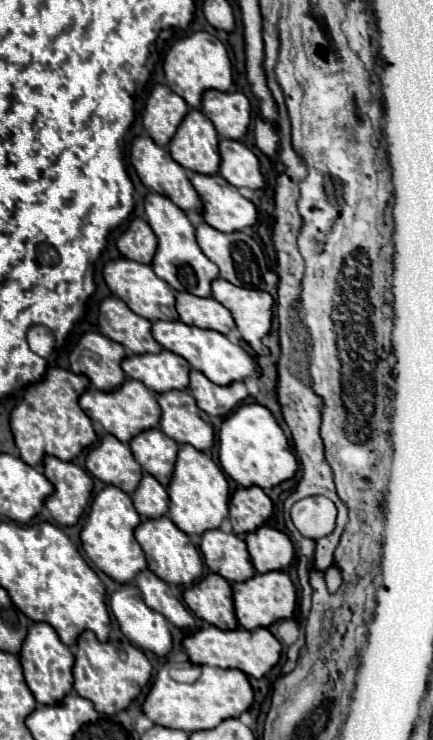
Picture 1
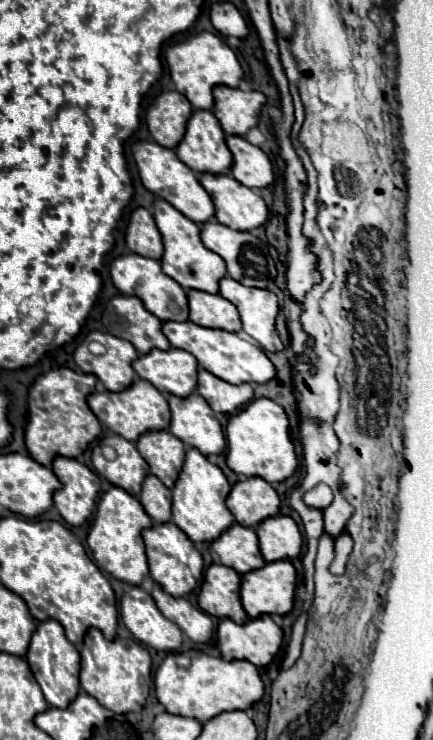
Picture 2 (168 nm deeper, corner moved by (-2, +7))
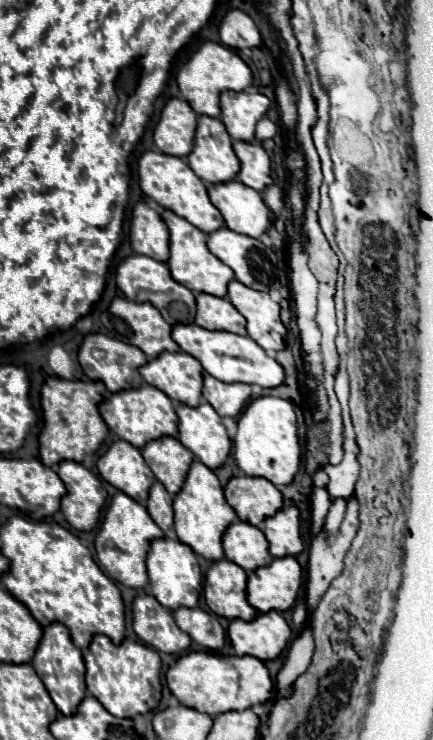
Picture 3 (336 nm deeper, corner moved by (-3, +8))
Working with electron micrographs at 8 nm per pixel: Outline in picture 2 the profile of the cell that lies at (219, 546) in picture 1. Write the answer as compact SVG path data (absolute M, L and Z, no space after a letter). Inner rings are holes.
M241 524L229 526L209 546L219 556L223 566L229 566L239 574L257 570L257 568L261 568L265 564L265 560L263 560L263 556L259 552L255 530L245 528Z

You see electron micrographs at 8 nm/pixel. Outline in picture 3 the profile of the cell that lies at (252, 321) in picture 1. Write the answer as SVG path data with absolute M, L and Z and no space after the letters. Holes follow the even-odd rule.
M240 281L228 285L230 303L246 317L248 335L268 353L282 351L286 339L286 327L280 321L280 305L270 299L268 293L254 291Z

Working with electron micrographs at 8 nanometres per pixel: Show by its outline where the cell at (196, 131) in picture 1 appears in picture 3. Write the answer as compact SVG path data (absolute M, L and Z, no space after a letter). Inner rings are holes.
M206 115L198 117L194 149L186 161L200 179L210 183L232 181L240 171L240 161L224 123Z

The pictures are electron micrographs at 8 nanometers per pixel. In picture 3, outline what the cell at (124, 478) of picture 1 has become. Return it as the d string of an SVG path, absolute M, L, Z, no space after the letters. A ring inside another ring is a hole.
M116 441L98 459L100 478L108 481L122 493L128 493L134 501L146 503L150 487L154 483L154 473L142 459L140 449L126 441Z

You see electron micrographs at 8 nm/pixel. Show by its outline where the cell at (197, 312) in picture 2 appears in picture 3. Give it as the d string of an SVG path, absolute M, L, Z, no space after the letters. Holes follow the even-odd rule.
M198 293L196 303L198 303L196 325L204 329L220 329L220 331L246 335L246 319L226 297Z

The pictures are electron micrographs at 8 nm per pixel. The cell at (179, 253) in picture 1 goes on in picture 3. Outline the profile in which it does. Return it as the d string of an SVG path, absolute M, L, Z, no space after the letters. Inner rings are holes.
M162 211L162 219L166 221L166 225L170 229L168 267L170 267L172 277L178 283L182 283L184 287L188 287L190 291L208 293L208 295L216 295L216 297L226 297L228 283L234 279L232 269L228 269L228 265L224 265L218 257L212 257L212 253L208 253L206 235L200 229L196 229L194 225L190 225L186 219L174 215L172 211Z

